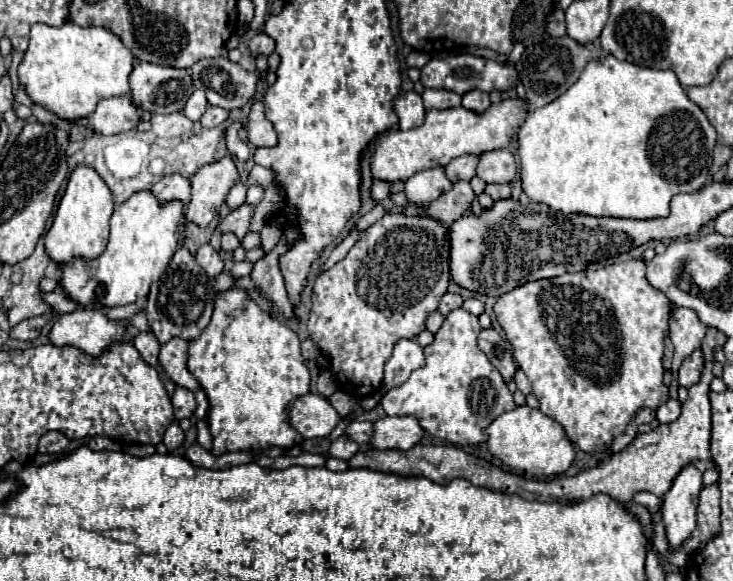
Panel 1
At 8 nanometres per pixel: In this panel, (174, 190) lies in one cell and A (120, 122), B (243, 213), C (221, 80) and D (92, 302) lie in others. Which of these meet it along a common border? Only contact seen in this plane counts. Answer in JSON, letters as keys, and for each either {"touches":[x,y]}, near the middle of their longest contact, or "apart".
{"A":"apart","B":"apart","C":"apart","D":{"touches":[167,200]}}

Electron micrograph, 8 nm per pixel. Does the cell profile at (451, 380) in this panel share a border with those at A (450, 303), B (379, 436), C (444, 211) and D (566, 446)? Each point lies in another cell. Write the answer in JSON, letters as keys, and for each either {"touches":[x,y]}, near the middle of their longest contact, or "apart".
{"A":{"touches":[453,311]},"B":{"touches":[409,416]},"C":"apart","D":{"touches":[493,420]}}

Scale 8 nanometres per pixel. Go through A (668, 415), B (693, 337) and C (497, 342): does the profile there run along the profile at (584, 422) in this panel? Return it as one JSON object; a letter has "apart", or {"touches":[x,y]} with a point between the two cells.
{"A":{"touches":[661,404]},"B":{"touches":[668,325]},"C":{"touches":[511,351]}}

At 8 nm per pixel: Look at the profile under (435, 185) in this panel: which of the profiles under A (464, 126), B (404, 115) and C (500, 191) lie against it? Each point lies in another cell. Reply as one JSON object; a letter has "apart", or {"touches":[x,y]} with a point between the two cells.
{"A":{"touches":[424,170]},"B":"apart","C":"apart"}

